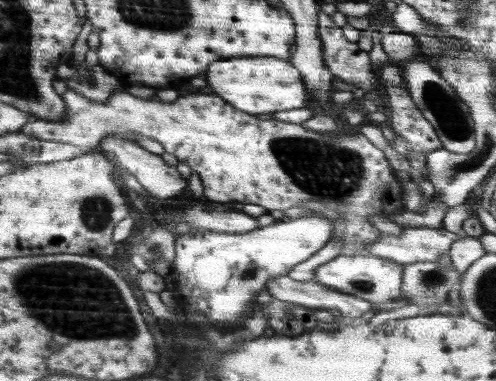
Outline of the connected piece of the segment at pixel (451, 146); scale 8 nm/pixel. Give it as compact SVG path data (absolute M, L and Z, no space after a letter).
M410 60L401 67L401 76L412 101L423 112L442 140L443 148L456 154L468 154L475 148L475 130L470 109L454 89L440 77L439 72L424 61Z

